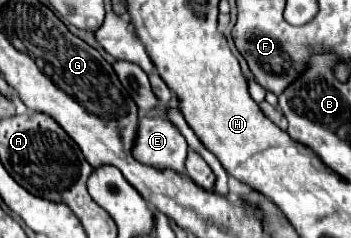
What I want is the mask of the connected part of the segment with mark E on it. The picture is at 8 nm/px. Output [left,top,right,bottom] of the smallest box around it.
[132,117,186,173]

